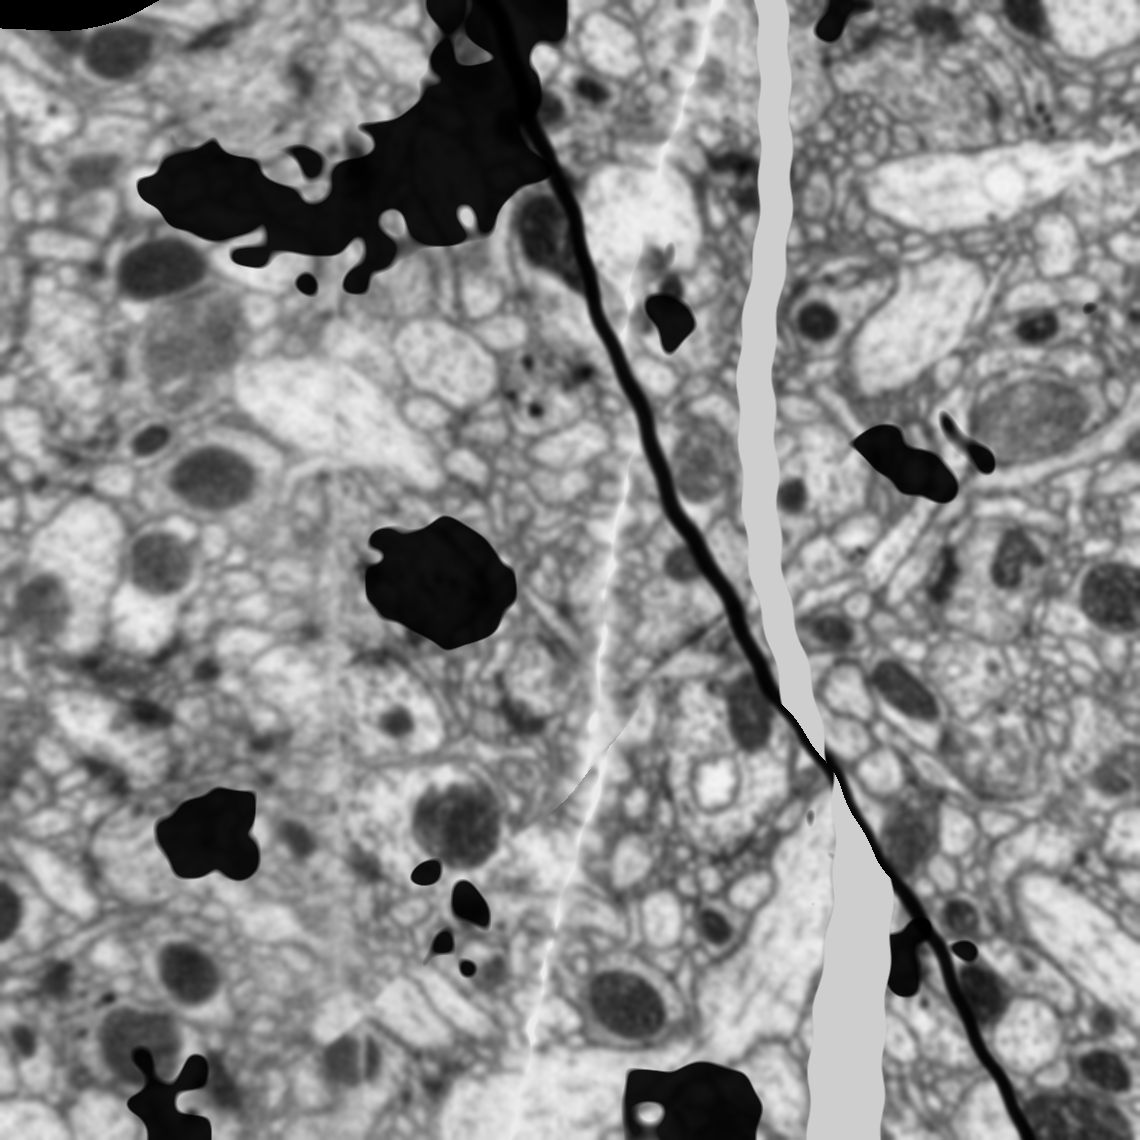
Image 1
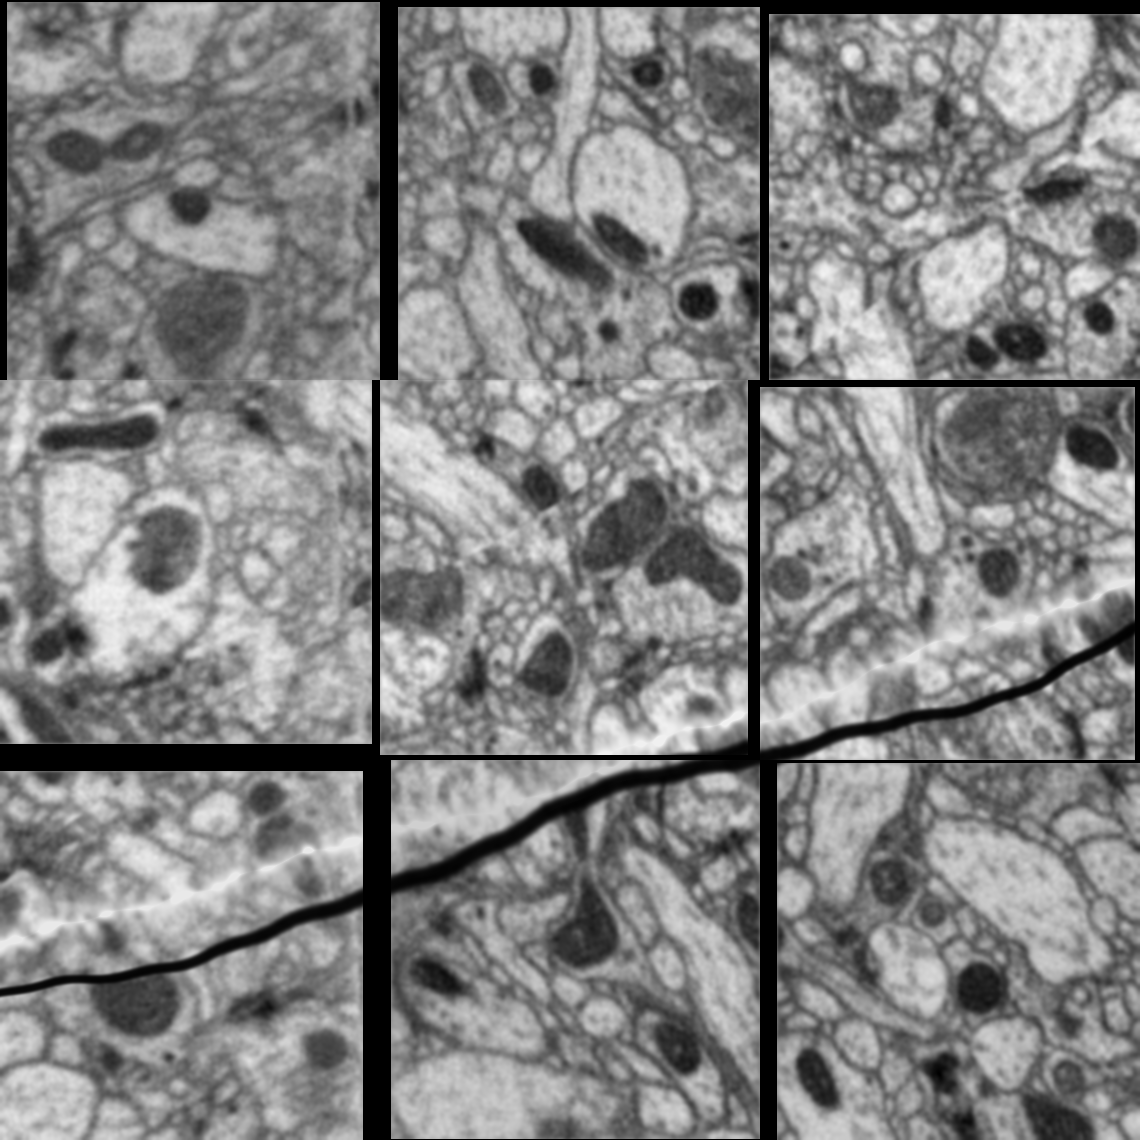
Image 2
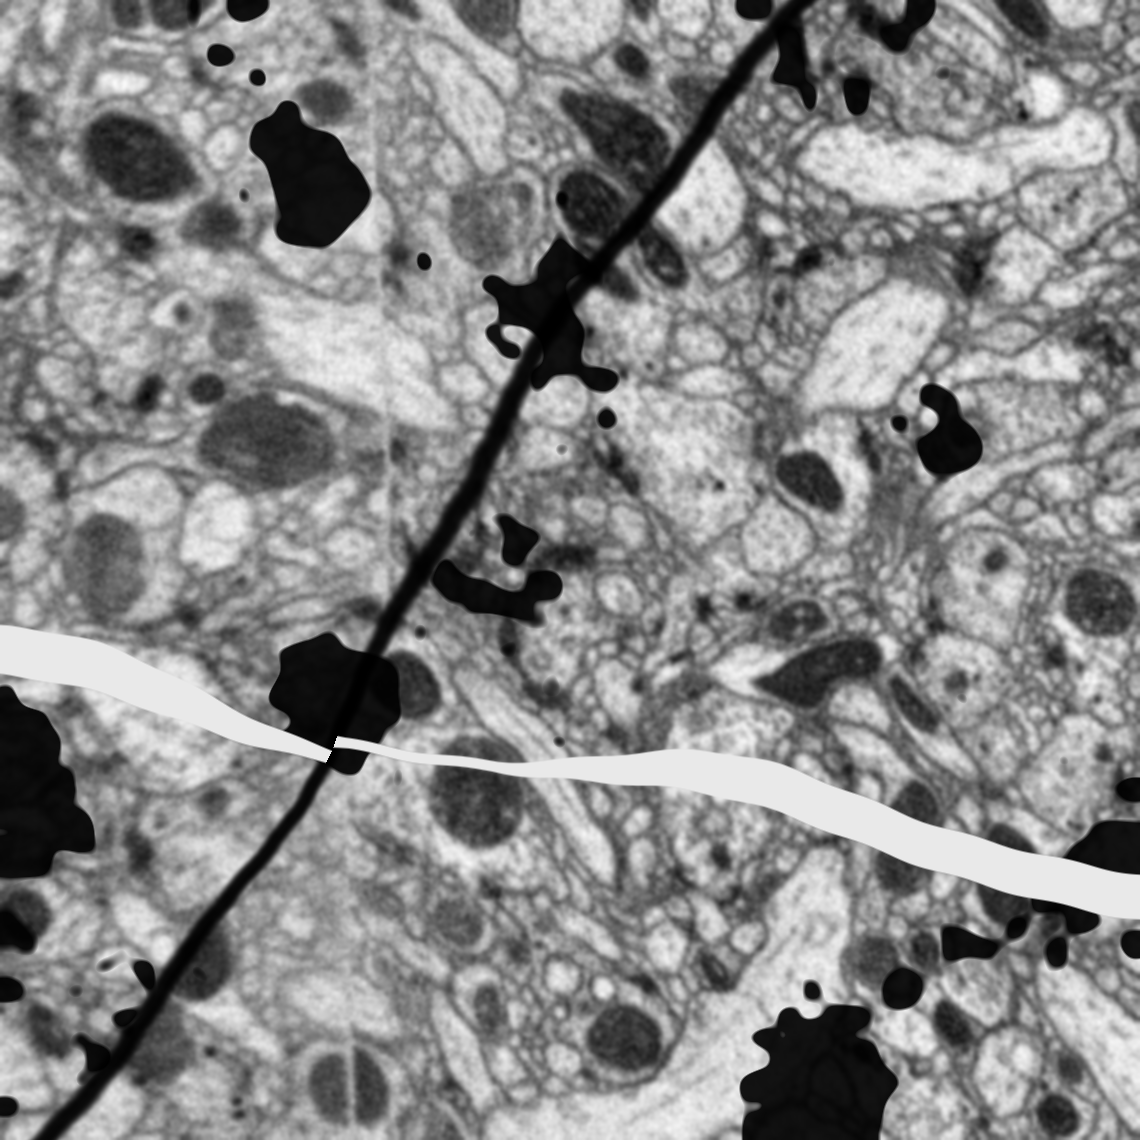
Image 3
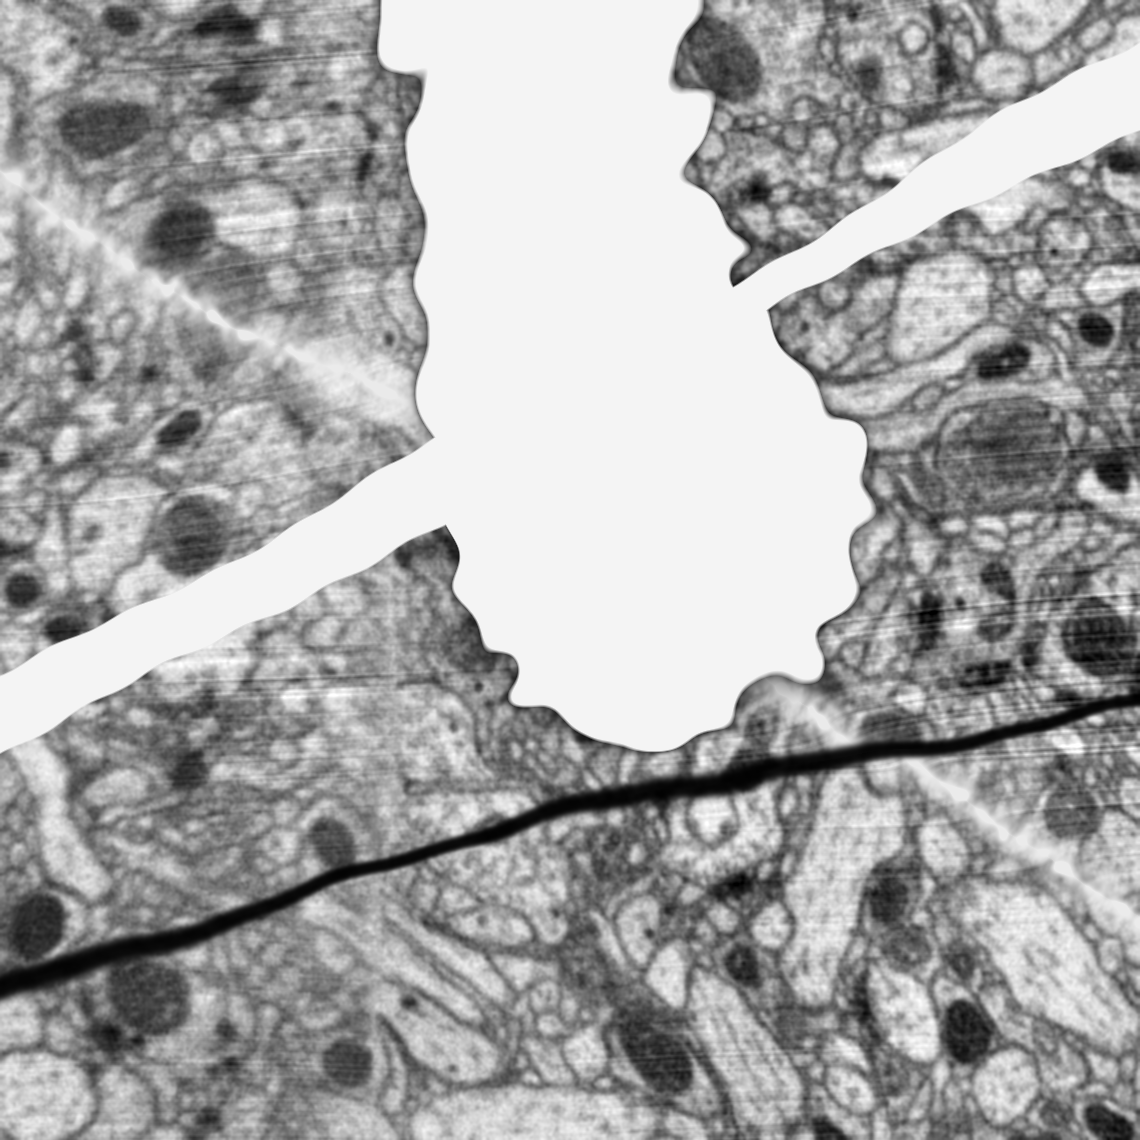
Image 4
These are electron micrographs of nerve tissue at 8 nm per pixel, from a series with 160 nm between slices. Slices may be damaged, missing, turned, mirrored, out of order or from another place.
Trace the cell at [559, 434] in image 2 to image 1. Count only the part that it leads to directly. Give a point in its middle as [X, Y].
[561, 488]

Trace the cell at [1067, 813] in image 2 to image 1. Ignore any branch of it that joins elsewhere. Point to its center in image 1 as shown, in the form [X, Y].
[995, 823]

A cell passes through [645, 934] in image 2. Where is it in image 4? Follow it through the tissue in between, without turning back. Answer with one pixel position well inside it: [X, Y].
[640, 923]

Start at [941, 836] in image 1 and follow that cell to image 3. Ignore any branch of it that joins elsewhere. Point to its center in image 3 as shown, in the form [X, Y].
[945, 882]

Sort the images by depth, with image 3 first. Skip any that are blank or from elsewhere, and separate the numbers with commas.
3, 1, 4, 2

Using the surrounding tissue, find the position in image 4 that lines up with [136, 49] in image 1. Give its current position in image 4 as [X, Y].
[152, 10]

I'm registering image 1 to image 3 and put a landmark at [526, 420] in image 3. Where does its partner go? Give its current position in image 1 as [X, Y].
[531, 472]

